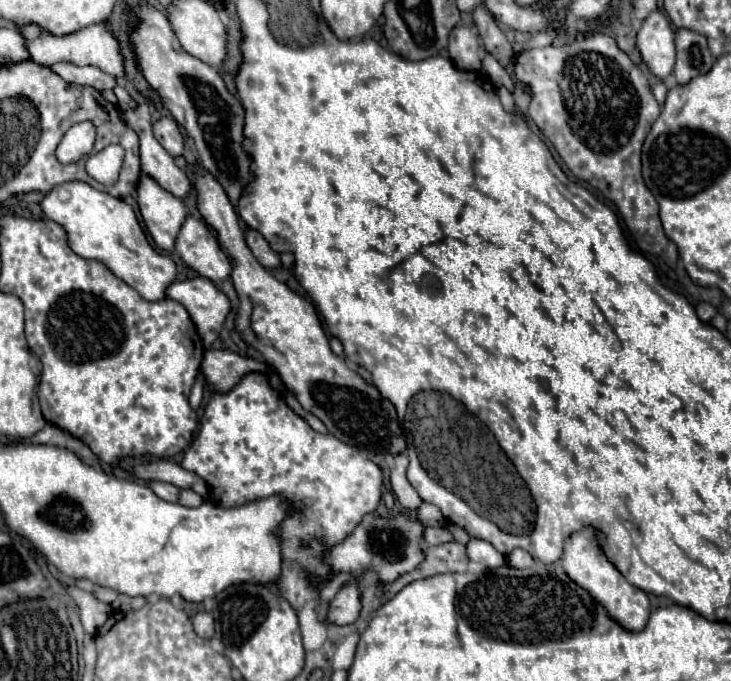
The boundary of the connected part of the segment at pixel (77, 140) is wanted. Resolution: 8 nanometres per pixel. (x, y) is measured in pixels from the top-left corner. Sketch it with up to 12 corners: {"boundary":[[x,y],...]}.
{"boundary":[[74,124],[60,140],[60,164],[78,162],[94,146],[94,124]]}

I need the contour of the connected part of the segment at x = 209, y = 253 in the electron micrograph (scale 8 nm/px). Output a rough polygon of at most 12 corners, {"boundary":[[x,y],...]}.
{"boundary":[[188,216],[176,252],[200,276],[224,282],[230,258],[206,222]]}

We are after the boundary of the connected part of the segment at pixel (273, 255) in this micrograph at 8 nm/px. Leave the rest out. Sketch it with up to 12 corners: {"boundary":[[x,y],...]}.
{"boundary":[[248,228],[248,248],[264,268],[280,266],[278,252],[260,232]]}

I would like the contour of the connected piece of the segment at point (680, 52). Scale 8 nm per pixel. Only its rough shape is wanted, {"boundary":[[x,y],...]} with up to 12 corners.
{"boundary":[[676,30],[680,84],[708,72],[714,56],[702,34]]}

